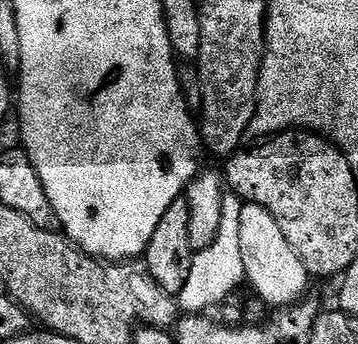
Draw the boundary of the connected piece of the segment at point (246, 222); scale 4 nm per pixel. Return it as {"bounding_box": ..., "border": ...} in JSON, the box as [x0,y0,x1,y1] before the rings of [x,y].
{"bounding_box":[239,203,311,309],"border":[[[243,203],[243,223],[239,226],[239,243],[243,246],[243,266],[248,287],[253,287],[256,299],[262,300],[270,309],[286,308],[306,295],[305,287],[311,277],[299,254],[291,250],[279,222],[271,218],[271,212],[258,204]]]}

